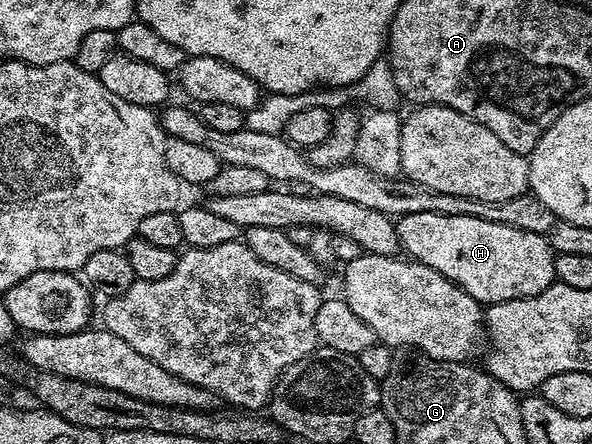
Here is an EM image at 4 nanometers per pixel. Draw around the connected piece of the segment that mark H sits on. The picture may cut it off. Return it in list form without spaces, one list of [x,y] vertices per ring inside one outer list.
[[[417,212],[397,217],[398,243],[407,257],[438,271],[482,306],[538,296],[555,283],[555,253],[542,236],[471,216]]]

